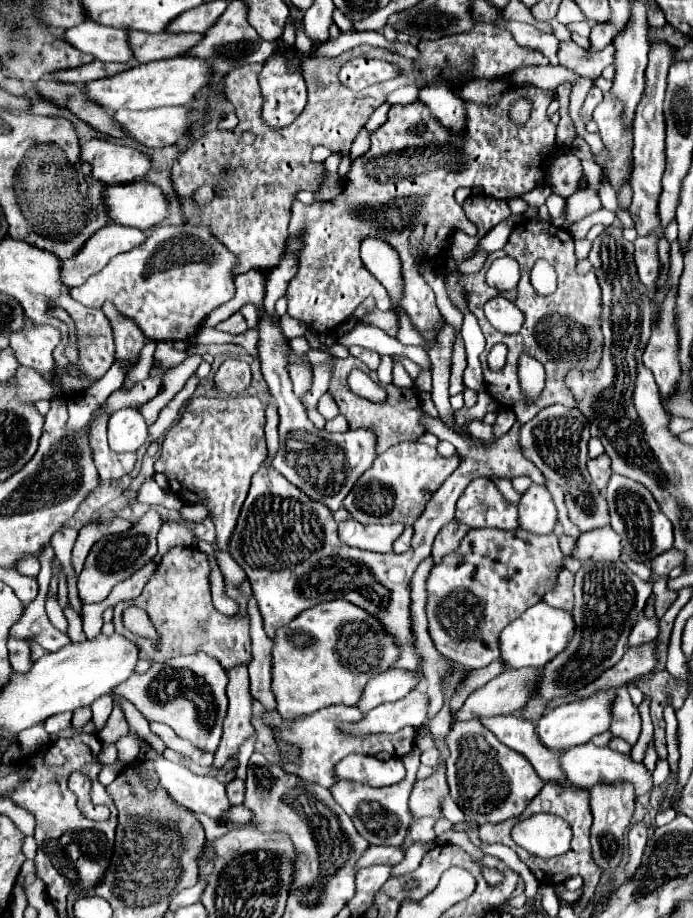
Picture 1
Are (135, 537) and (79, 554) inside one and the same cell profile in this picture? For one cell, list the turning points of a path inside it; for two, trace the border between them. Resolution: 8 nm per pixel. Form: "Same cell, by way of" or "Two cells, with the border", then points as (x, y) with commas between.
Two cells, with the border (77, 575), (82, 573), (92, 546), (100, 538), (110, 534), (125, 532), (133, 524)

